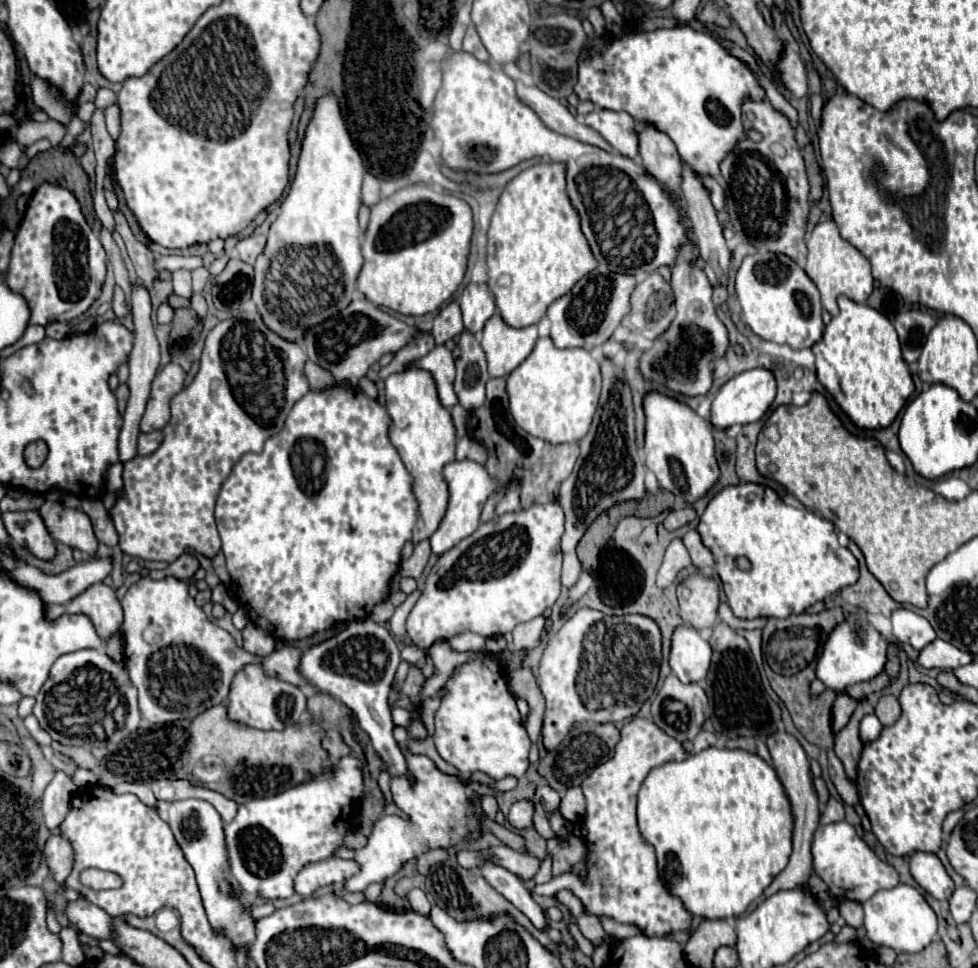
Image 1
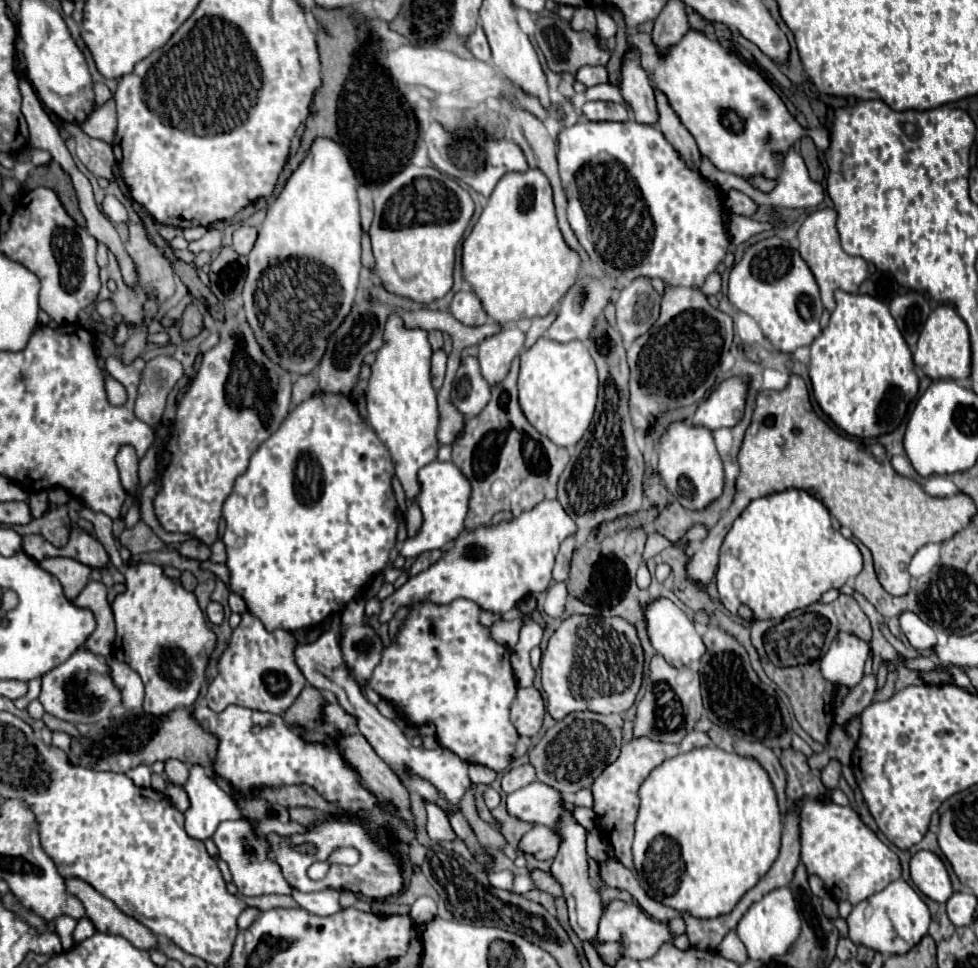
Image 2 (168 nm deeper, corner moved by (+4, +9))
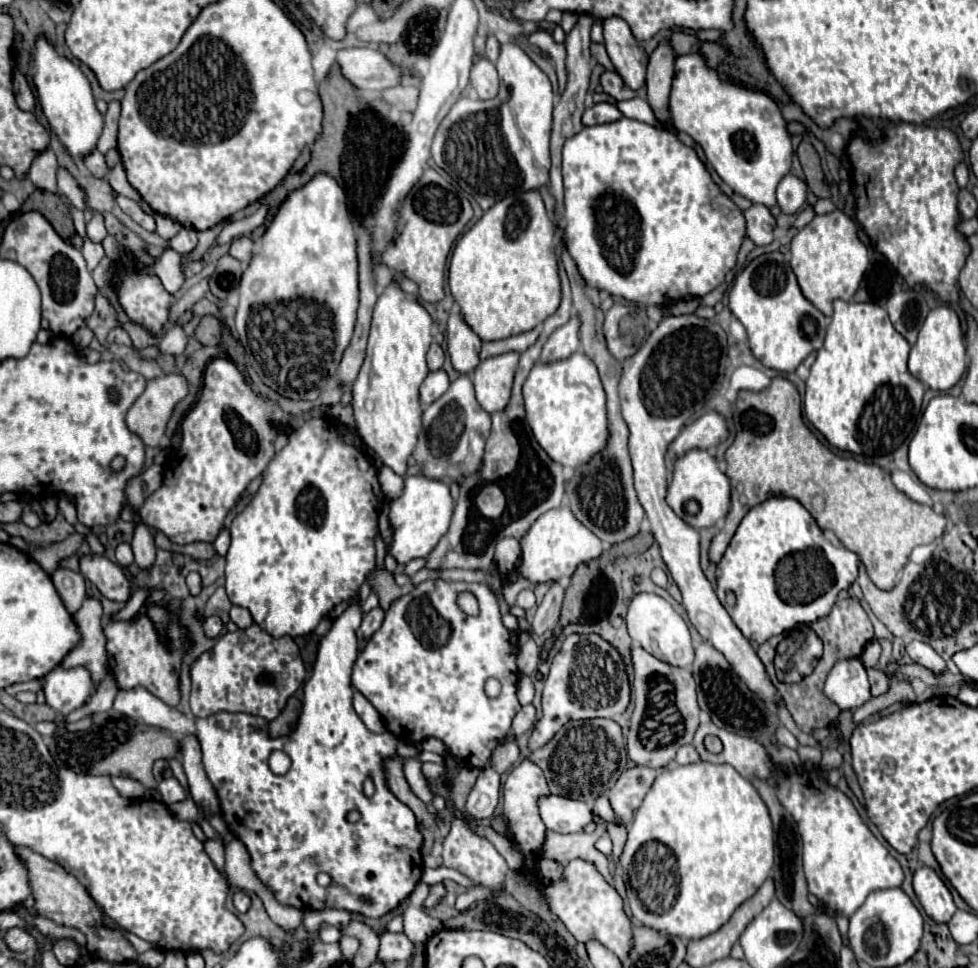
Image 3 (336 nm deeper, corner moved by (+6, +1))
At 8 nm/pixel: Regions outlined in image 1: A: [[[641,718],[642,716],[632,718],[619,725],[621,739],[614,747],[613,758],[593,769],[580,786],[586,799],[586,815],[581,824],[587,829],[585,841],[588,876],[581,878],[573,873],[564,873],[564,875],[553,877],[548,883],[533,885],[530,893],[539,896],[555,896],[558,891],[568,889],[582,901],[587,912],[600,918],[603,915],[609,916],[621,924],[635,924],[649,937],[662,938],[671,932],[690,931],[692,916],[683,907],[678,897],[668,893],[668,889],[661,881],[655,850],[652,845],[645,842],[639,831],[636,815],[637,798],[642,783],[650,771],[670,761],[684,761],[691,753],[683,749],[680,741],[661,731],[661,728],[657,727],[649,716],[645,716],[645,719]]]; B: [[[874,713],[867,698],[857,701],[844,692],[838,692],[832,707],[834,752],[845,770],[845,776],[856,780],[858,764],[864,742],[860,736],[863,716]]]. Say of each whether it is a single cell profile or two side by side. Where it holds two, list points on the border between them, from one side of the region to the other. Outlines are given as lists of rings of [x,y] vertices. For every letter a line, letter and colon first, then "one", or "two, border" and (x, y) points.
A: one
B: two, border (858, 702), (847, 722), (834, 734)

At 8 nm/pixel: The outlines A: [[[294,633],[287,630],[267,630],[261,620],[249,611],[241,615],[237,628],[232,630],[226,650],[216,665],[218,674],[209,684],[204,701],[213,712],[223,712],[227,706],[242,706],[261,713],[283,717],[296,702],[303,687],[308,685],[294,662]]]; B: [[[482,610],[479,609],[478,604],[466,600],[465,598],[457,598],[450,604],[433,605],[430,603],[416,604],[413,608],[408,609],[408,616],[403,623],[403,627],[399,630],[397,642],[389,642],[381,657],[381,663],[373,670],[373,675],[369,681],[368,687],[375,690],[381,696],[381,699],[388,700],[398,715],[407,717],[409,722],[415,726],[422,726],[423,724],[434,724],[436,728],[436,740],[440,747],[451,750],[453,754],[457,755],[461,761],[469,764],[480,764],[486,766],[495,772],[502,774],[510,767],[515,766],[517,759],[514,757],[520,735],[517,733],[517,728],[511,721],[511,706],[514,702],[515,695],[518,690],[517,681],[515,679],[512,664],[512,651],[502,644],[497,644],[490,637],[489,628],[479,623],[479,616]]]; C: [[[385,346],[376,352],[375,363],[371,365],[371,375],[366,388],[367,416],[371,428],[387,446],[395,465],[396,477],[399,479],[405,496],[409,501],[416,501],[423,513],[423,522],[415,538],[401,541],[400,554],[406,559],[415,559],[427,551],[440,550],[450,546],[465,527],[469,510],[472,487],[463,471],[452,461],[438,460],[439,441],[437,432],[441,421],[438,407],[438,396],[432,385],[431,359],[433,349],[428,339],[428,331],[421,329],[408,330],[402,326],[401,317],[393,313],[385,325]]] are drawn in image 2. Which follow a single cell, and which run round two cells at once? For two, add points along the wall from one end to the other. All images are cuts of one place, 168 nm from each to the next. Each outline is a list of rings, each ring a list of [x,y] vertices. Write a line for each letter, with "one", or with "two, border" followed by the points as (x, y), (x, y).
A: one
B: one
C: two, border (437, 459), (430, 461), (417, 472), (420, 491), (415, 498), (416, 500)

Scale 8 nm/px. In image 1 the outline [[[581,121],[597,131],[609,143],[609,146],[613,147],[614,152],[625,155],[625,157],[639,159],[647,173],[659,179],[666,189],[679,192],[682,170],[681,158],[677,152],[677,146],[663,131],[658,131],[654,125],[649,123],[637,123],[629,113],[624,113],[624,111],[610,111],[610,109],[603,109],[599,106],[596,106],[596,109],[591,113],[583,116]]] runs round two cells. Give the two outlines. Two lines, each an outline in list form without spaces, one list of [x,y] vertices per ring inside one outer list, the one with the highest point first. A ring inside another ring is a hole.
[[[596,106],[596,109],[583,116],[581,121],[597,131],[609,146],[613,147],[614,152],[639,159],[637,122],[629,113]]]
[[[637,123],[638,130],[638,156],[647,173],[659,179],[666,189],[672,192],[679,192],[679,185],[681,185],[681,170],[682,162],[677,146],[671,138],[669,138],[663,131],[658,131],[654,125],[649,123]]]

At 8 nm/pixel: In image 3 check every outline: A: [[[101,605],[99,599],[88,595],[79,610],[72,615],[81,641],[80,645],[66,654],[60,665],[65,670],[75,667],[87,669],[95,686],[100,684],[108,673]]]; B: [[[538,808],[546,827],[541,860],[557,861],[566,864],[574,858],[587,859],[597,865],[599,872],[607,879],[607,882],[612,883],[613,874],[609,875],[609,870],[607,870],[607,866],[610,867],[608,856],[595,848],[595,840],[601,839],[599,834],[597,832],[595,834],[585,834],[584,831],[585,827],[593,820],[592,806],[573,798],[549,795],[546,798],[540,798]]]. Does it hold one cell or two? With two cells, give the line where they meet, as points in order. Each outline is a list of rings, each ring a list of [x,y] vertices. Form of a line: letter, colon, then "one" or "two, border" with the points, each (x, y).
A: one
B: two, border (546, 831), (549, 829), (558, 833), (584, 831)

